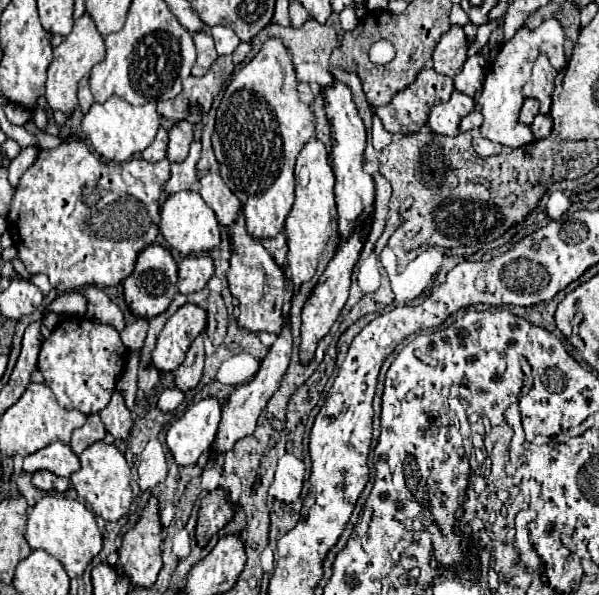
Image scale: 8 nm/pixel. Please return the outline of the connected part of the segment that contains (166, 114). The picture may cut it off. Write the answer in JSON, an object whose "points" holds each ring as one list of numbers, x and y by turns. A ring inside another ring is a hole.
{"points":[[242,42,242,44,234,50,234,54,218,56,218,60,210,66,210,70,208,70,204,76,200,76,200,78,188,76,186,82,184,82,182,92,180,92,176,98,166,100,166,102,158,102,158,114,160,114,162,118,174,120,174,122,182,122,182,120,186,120,186,122,190,122,190,124,200,122,200,120,204,118,204,114,208,114,208,110,210,110,210,106,212,106,212,100,214,100,214,96,220,92,220,88,222,88,222,84,226,82,226,78,228,78,228,76,234,72,234,68,246,58,246,54,250,52,250,48,252,48,250,42]]}

